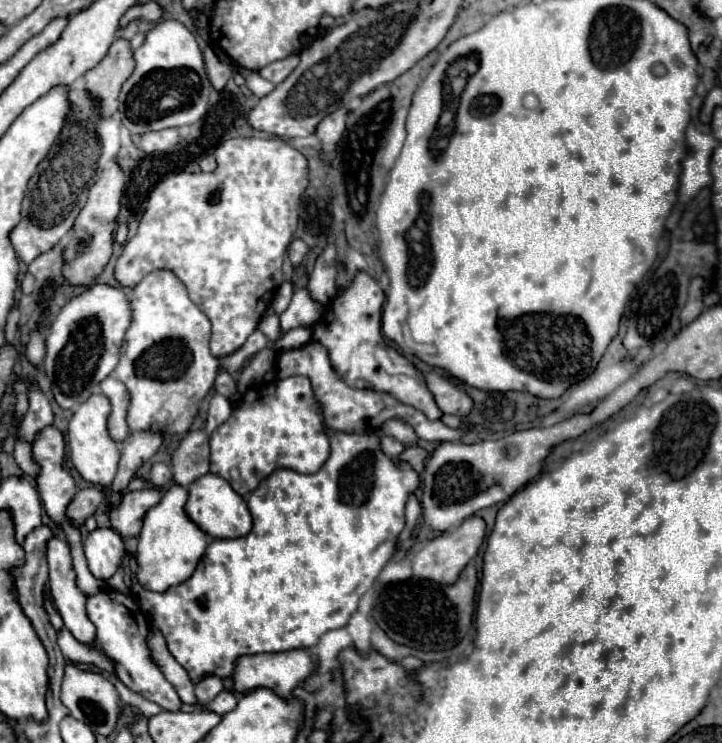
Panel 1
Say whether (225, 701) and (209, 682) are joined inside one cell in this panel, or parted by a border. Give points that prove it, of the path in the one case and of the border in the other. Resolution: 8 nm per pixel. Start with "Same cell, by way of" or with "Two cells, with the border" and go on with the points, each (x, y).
Two cells, with the border (205, 706), (208, 702), (211, 702), (214, 698), (216, 698), (216, 696), (220, 692), (224, 691)

